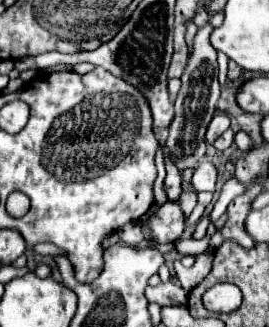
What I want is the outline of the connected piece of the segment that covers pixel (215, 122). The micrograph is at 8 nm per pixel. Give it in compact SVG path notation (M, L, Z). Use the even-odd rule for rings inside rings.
M224 113L216 114L208 125L208 131L206 131L206 141L208 141L208 143L214 143L214 141L216 141L216 139L229 128L230 119L228 115Z

